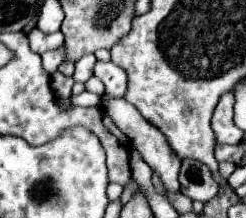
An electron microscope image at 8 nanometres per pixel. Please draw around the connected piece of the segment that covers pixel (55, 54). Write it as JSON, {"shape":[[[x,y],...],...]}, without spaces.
{"shape":[[[59,48],[59,50],[49,50],[49,52],[41,54],[41,58],[43,58],[43,68],[45,68],[49,74],[53,74],[53,72],[57,70],[57,66],[63,62],[63,48]]]}

